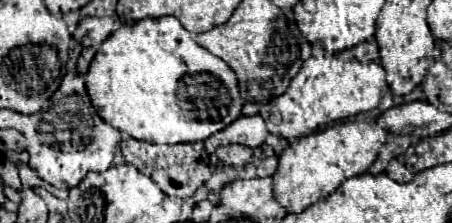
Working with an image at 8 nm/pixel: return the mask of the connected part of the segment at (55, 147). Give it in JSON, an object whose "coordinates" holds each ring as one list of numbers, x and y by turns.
{"coordinates":[[75,49,70,55,64,82,60,84,56,94,42,106,42,110,38,114,16,116,18,132,28,138,28,166,36,170,42,182,54,184,58,188,76,186,90,170,106,170,116,156,118,132,104,120,102,112,92,100,92,94,88,94,88,86,76,74,75,66,82,50]]}

